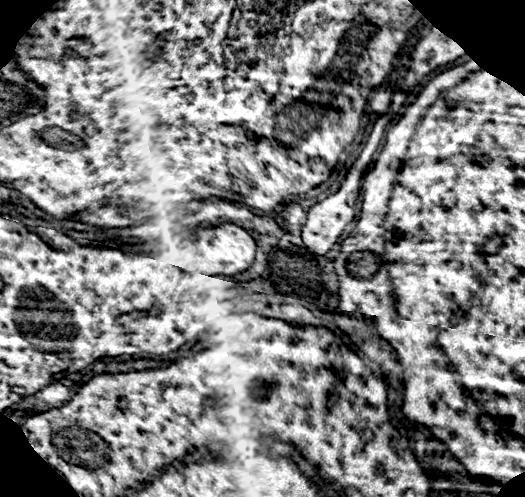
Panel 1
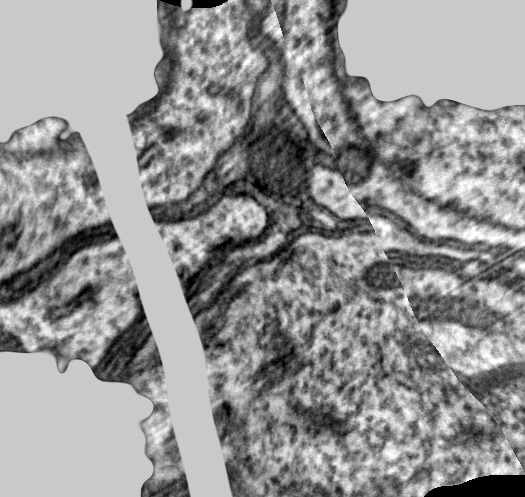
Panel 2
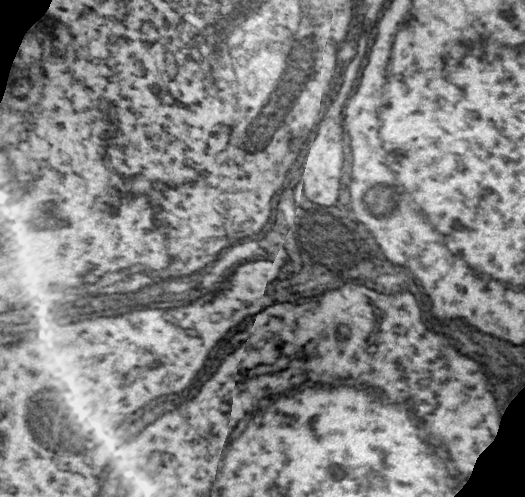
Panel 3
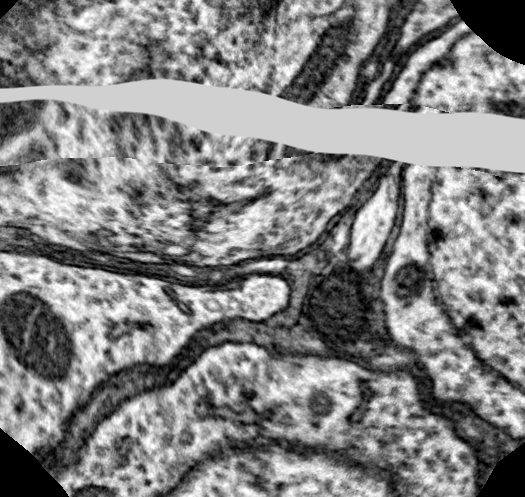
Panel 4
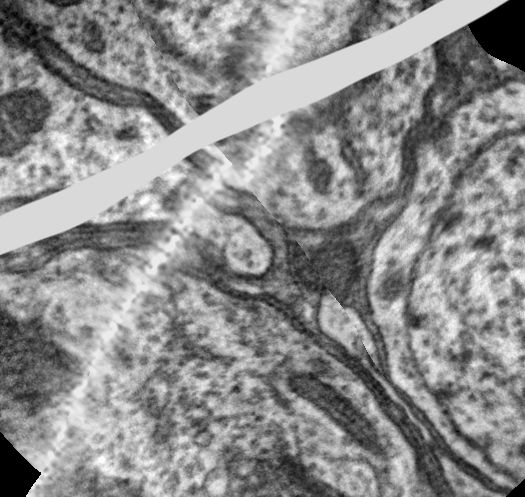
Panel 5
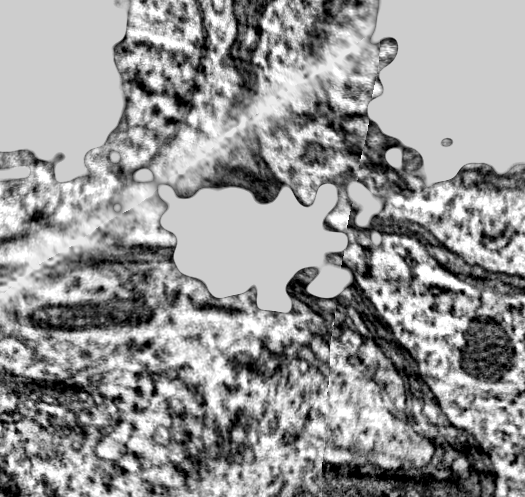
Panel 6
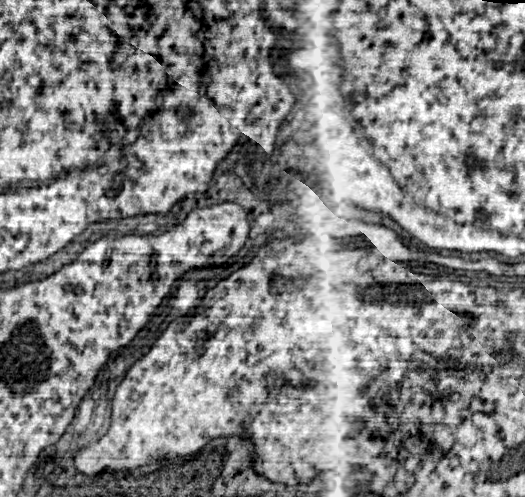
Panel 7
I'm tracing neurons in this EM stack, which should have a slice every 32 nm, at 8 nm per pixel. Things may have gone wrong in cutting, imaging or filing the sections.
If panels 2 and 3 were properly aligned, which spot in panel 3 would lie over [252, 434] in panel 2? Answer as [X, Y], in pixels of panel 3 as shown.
[60, 186]

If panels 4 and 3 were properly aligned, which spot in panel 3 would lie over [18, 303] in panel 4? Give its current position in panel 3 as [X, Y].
[41, 404]

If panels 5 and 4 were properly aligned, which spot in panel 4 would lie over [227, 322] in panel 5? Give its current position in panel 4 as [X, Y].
[258, 233]

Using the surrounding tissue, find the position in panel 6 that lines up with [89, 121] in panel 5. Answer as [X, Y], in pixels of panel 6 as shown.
[440, 293]

